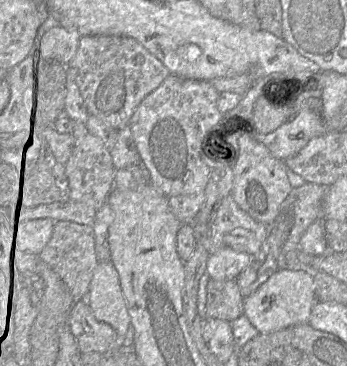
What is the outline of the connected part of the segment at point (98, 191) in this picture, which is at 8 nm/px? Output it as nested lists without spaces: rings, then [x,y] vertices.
[[[75,122],[72,134],[75,137],[75,147],[65,167],[70,189],[69,200],[82,202],[99,209],[107,201],[115,185],[116,169],[111,151],[102,139],[89,132],[85,123]]]

